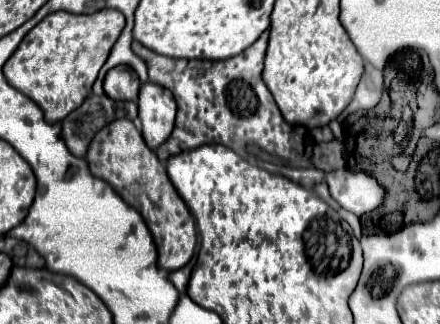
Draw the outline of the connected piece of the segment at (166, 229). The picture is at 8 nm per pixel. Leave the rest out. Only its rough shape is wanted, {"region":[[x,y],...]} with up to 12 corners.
{"region":[[133,121],[91,139],[89,171],[143,217],[157,265],[193,257],[195,219]]}

